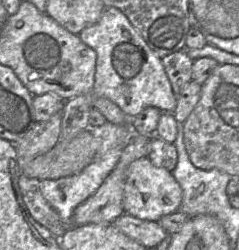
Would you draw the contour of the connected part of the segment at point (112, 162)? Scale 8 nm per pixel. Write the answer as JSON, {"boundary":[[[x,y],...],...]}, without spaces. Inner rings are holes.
{"boundary":[[[109,121],[99,127],[88,127],[92,136],[99,141],[99,150],[96,158],[80,173],[56,180],[42,180],[40,189],[43,197],[58,213],[66,228],[74,227],[73,212],[76,207],[96,193],[105,179],[117,165],[122,152],[126,148],[131,137],[135,134],[129,125],[117,125]]]}

